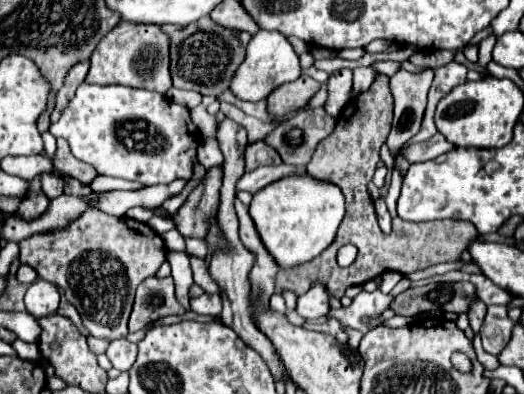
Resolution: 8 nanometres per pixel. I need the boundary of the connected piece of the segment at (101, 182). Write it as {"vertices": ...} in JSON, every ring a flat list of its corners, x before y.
{"vertices":[[101,175,91,183,91,189,93,189,93,191,135,191,144,187,145,186,139,182,114,177,101,177]]}

